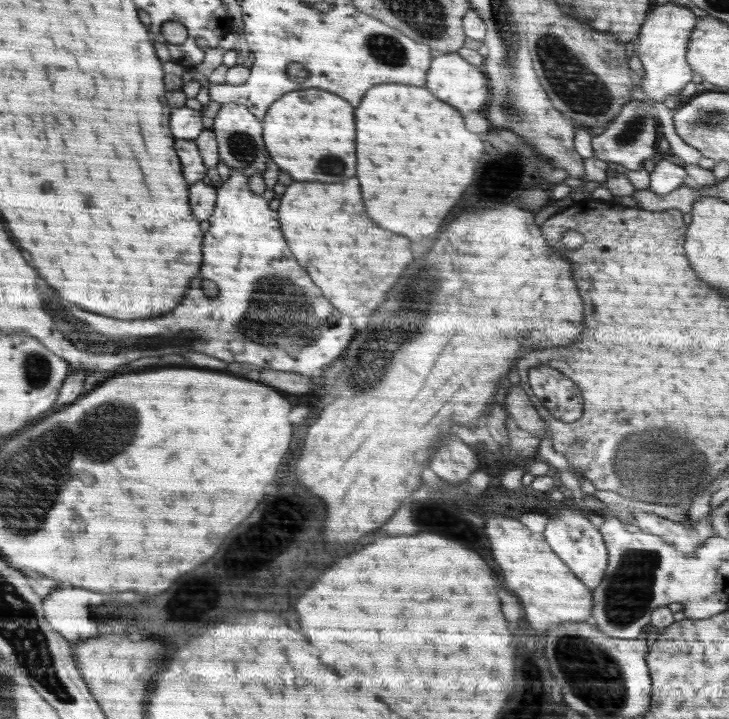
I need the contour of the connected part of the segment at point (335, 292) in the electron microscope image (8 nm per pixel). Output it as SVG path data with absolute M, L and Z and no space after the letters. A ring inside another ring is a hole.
M358 180L340 184L292 182L280 200L280 224L292 240L292 252L324 288L324 296L346 316L368 316L384 300L392 284L412 262L410 240L376 226L364 212Z

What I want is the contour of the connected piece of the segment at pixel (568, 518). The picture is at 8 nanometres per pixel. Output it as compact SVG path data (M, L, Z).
M560 510L554 518L550 516L545 526L543 535L551 549L584 580L583 584L590 589L595 589L601 584L602 577L608 564L608 552L606 552L606 542L602 542L602 536L598 528L594 528L580 512L576 510Z

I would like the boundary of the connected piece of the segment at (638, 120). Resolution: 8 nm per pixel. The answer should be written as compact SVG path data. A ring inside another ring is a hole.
M649 103L628 104L623 107L616 118L606 127L604 132L592 139L594 158L607 162L611 167L638 170L644 168L644 161L652 158L657 151L656 125L657 119L650 114Z

